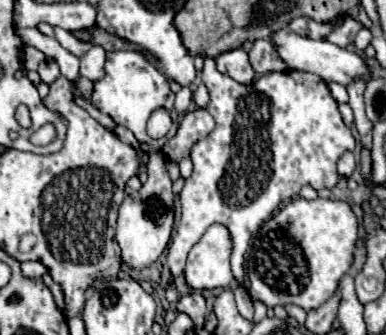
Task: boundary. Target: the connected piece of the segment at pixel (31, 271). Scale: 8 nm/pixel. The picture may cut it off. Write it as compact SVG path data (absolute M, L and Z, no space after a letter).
M26 261L22 263L22 273L26 277L42 277L48 273L48 267L42 265L42 263L34 263L34 261Z

